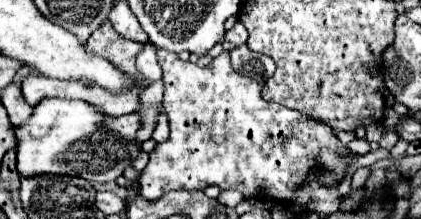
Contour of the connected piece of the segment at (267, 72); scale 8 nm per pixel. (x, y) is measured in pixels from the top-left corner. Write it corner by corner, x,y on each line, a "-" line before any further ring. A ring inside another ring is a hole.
247,45
235,47
229,53
229,57
231,57
231,65
233,65
235,73
241,73
245,77
253,77
259,83
265,83
275,73
273,59
267,57
267,55
253,53

